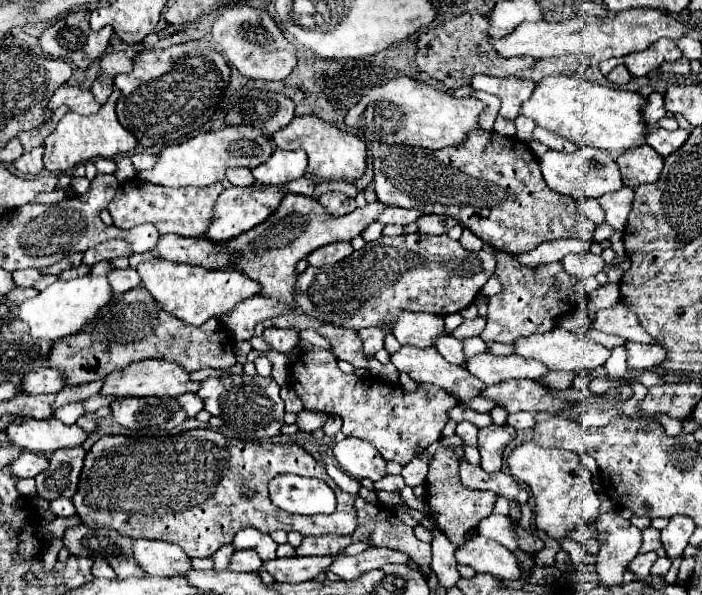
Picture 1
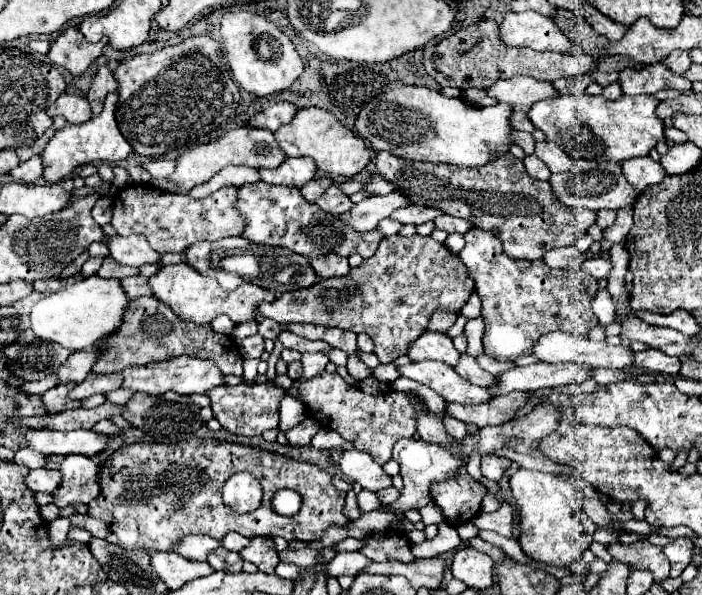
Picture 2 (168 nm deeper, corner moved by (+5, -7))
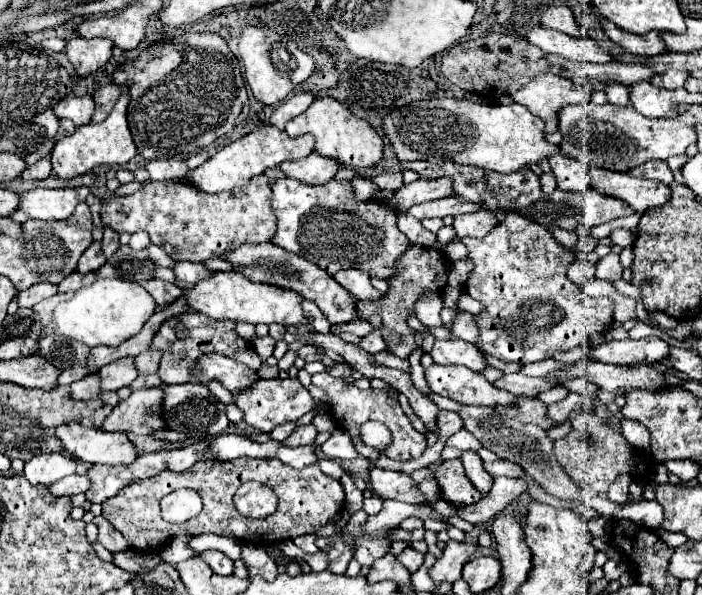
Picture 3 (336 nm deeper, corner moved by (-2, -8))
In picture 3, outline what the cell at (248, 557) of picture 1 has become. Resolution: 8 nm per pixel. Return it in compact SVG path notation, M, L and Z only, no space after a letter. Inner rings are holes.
M206 550L206 552L202 552L200 556L202 556L202 560L204 560L216 574L222 574L222 576L234 574L234 560L228 558L224 552Z

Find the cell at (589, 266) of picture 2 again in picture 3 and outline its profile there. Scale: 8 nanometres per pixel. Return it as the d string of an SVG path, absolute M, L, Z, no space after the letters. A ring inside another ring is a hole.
M610 252L608 256L604 256L596 262L596 278L608 280L608 282L614 282L614 280L622 278L622 264L620 264L618 254Z

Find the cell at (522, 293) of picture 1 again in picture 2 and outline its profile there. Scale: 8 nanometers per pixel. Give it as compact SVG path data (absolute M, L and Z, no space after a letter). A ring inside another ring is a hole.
M473 227L463 237L465 247L461 249L459 259L467 267L467 273L475 283L475 293L483 303L485 355L497 361L515 361L519 355L529 355L537 339L545 333L563 331L585 337L597 325L597 317L591 309L591 301L597 293L595 279L589 277L587 289L581 279L571 277L567 270L547 269L543 261L511 259L503 253L499 237L491 231Z

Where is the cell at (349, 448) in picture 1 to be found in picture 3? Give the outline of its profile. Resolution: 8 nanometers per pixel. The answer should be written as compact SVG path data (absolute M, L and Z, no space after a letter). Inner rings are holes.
M370 468L366 472L366 478L380 498L400 500L400 502L426 502L420 490L416 488L416 482L404 474L404 472L388 472L380 468Z

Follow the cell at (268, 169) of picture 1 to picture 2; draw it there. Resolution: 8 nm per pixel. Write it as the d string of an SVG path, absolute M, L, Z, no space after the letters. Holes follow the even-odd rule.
M311 157L301 159L285 159L277 169L261 169L261 181L271 185L289 185L289 187L303 187L307 181L311 181L315 171L315 161Z

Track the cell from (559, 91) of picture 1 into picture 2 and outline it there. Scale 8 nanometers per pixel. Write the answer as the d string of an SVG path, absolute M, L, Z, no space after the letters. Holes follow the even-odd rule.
M559 95L535 103L529 111L529 119L547 135L547 141L561 145L573 159L623 163L633 157L649 155L659 141L665 141L663 119L655 115L659 103L661 101L653 95L621 95L615 101L603 95Z

